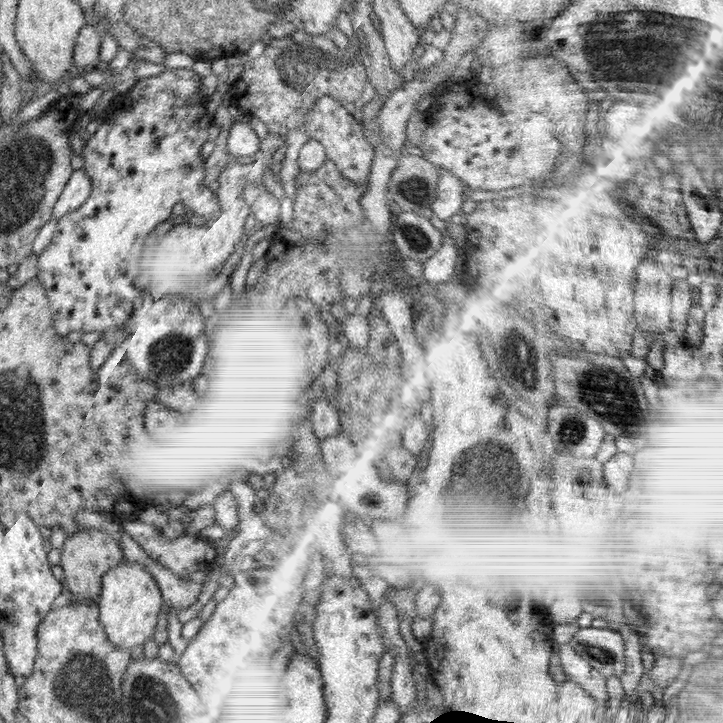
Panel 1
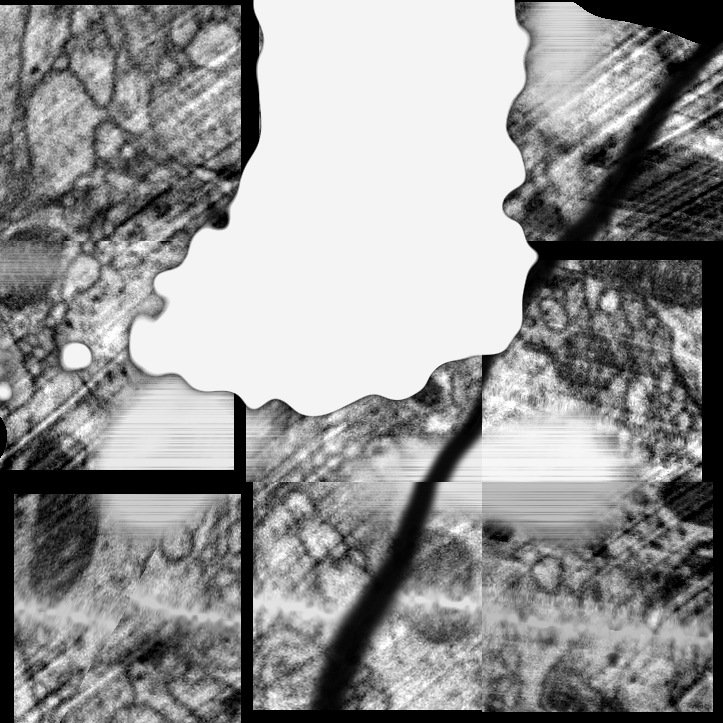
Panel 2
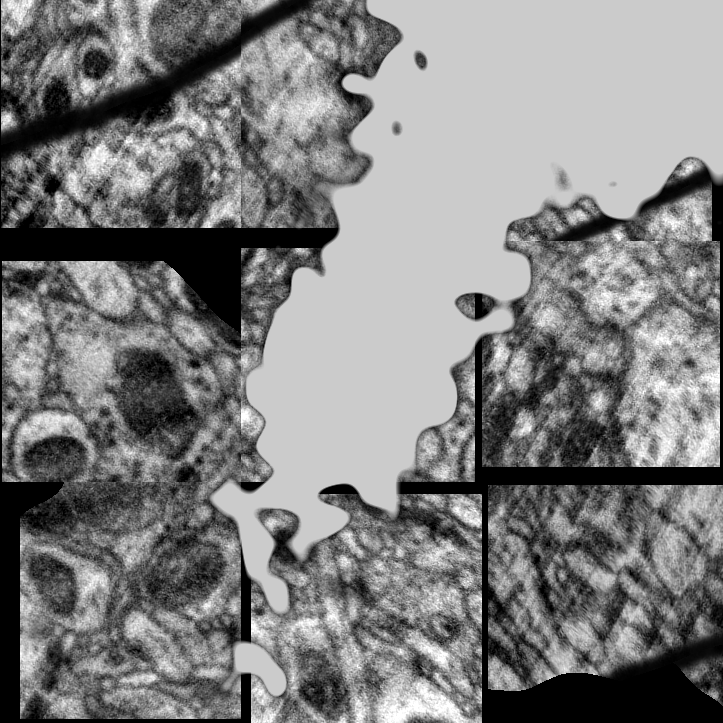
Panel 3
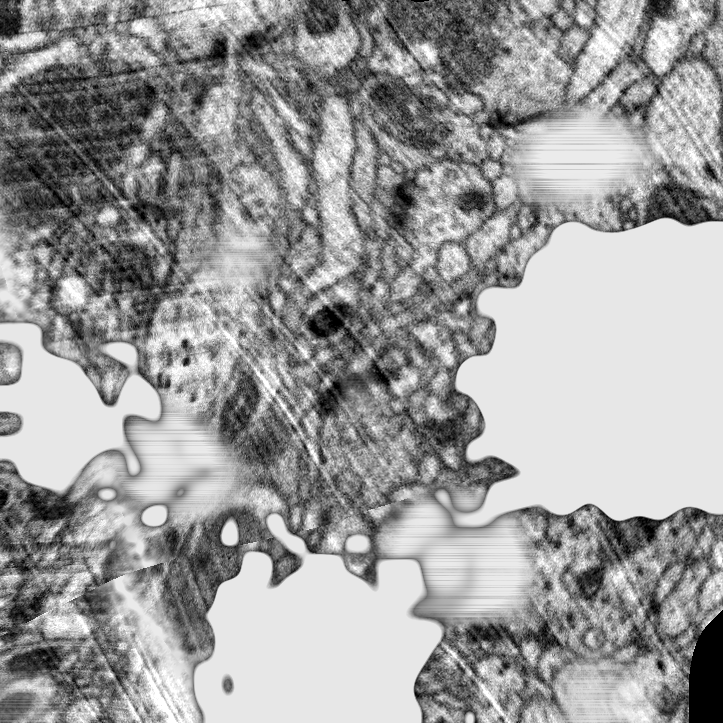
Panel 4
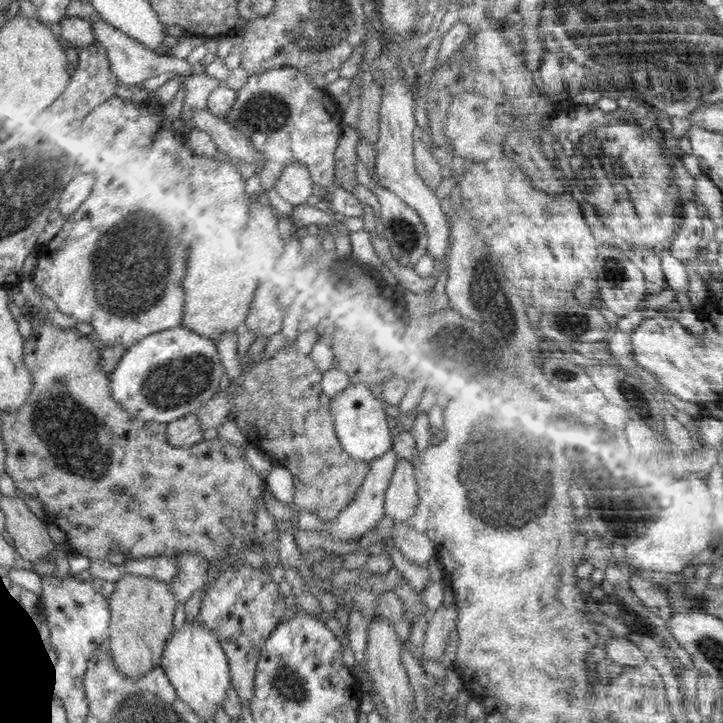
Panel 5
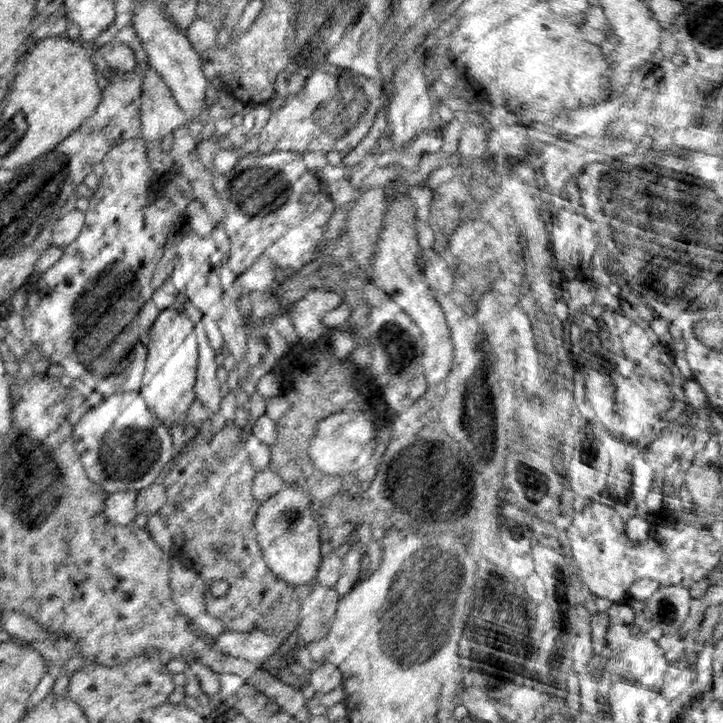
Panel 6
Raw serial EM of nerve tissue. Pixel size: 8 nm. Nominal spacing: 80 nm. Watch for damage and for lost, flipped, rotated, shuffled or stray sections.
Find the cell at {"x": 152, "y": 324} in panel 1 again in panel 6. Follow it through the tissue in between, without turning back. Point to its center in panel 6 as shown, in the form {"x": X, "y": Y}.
{"x": 123, "y": 444}

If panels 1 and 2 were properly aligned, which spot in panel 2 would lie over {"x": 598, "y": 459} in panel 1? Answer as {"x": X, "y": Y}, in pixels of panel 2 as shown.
{"x": 526, "y": 562}

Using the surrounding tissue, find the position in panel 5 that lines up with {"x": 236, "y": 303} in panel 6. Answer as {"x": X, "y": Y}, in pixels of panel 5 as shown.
{"x": 273, "y": 219}

